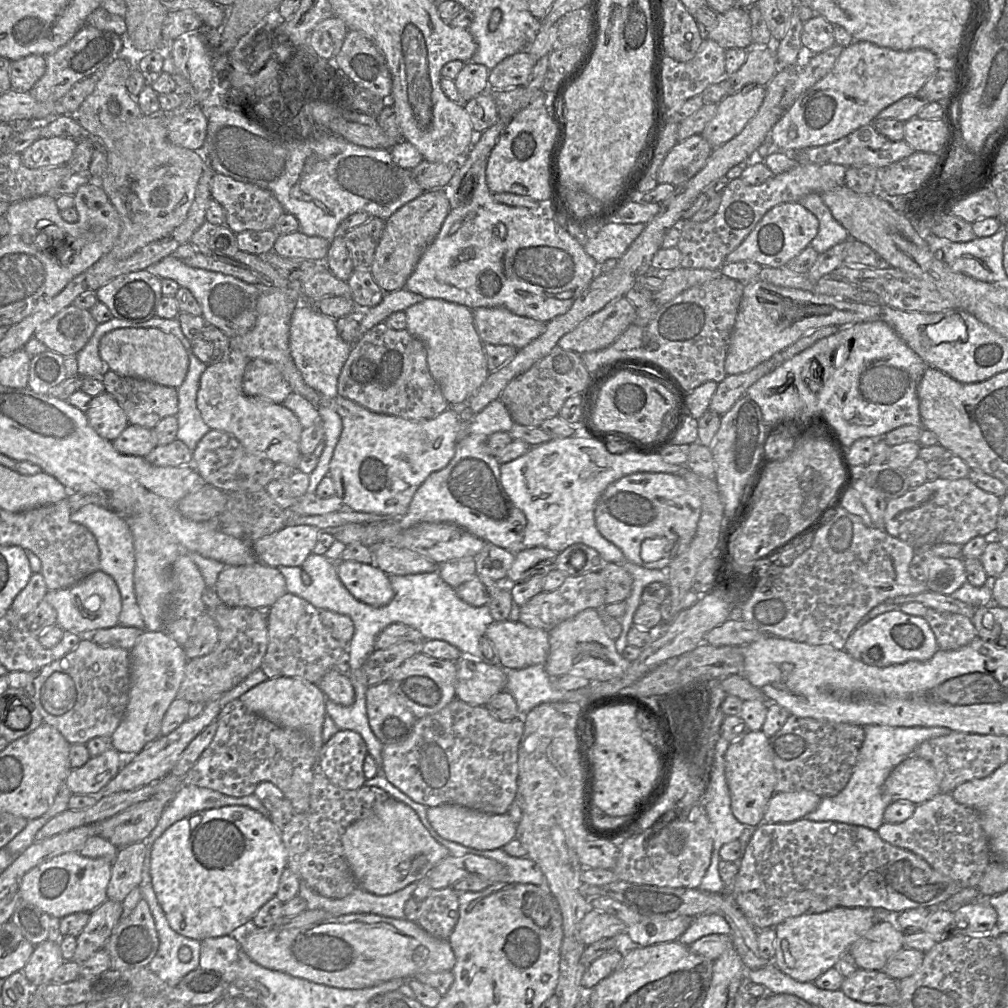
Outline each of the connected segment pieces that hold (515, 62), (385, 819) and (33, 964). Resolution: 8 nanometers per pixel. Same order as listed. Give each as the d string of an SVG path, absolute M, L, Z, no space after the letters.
M526 51L508 56L489 71L489 87L510 89L527 86L529 75L536 61Z
M389 797L369 816L349 825L342 836L346 861L362 890L377 896L390 895L425 879L439 862L450 855L421 823L408 805Z
M46 940L34 947L22 972L34 988L43 987L64 962L60 943Z

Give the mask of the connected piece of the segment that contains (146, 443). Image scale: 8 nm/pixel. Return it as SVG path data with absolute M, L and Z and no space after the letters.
M129 424L111 443L123 455L141 457L145 457L157 446L151 429L133 424Z

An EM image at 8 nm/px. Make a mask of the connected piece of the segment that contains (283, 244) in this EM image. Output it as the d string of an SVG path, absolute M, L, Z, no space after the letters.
M299 231L277 237L273 250L286 258L324 261L330 241L319 236L308 236Z

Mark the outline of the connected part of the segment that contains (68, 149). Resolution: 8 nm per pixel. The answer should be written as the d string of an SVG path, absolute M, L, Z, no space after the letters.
M41 137L20 153L21 160L30 169L64 165L77 144L78 141L67 137Z

